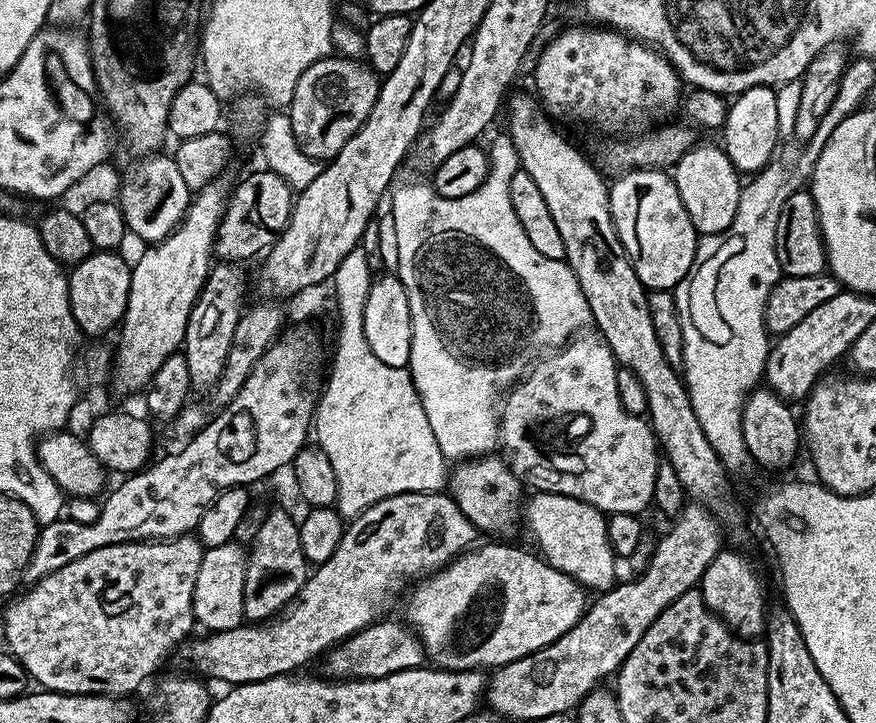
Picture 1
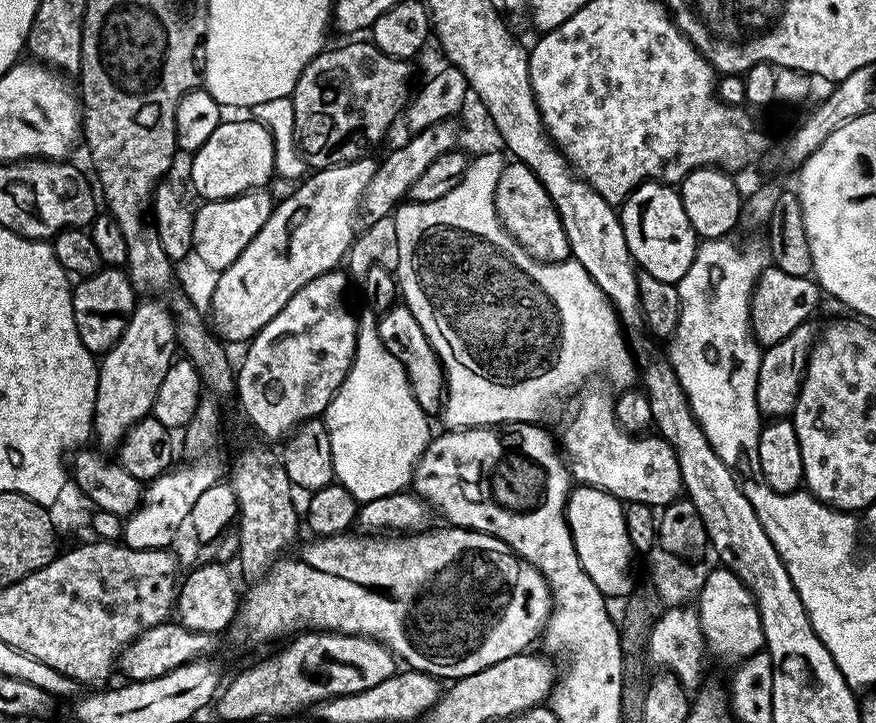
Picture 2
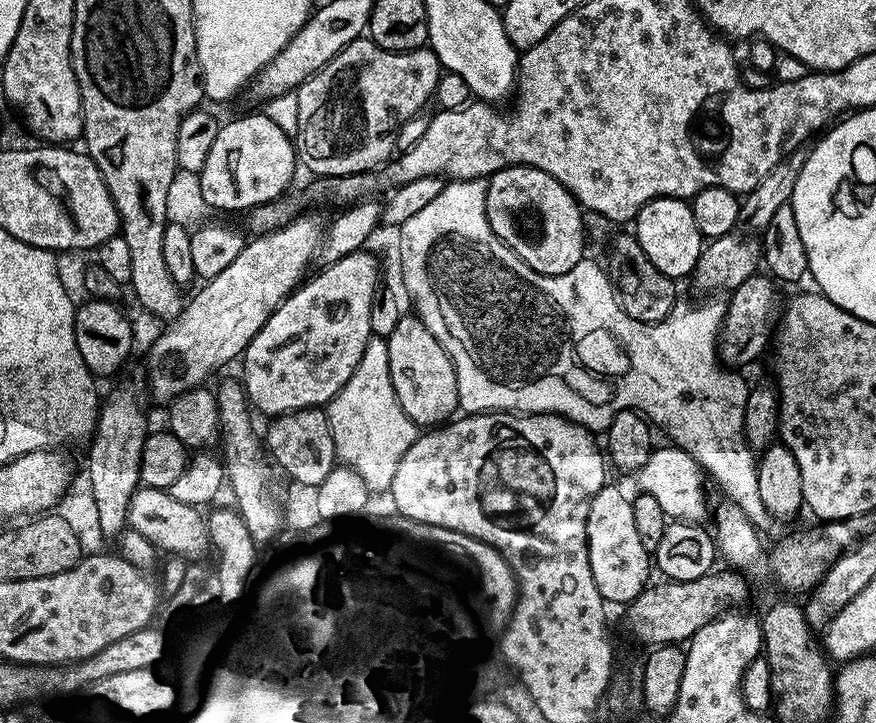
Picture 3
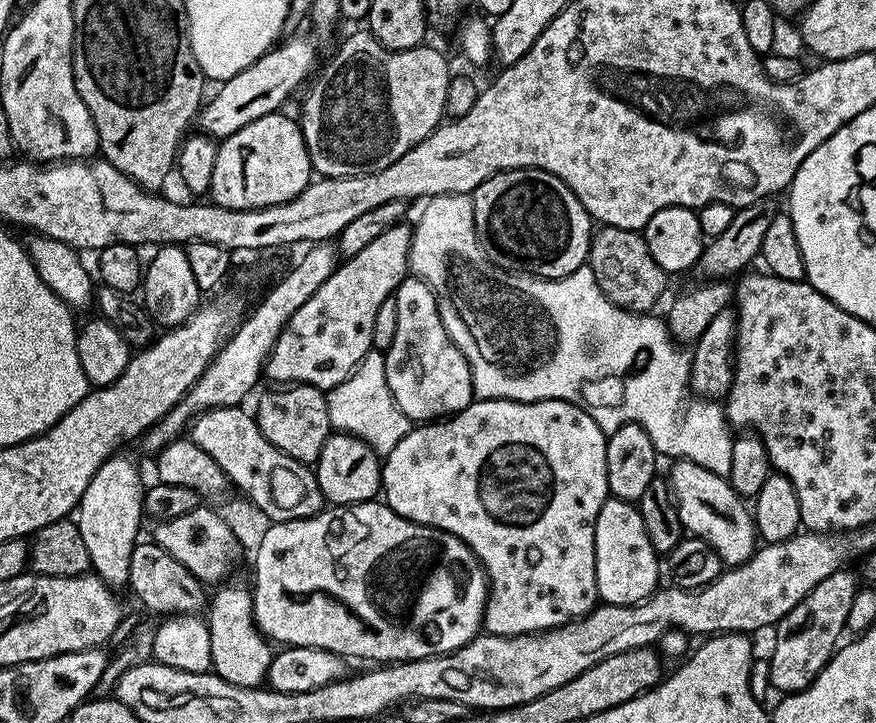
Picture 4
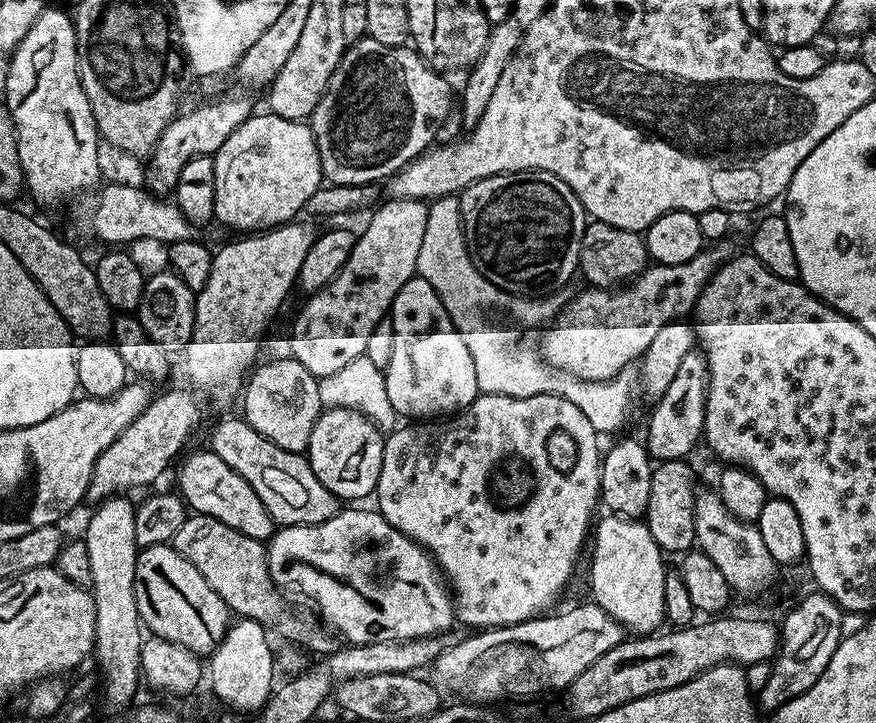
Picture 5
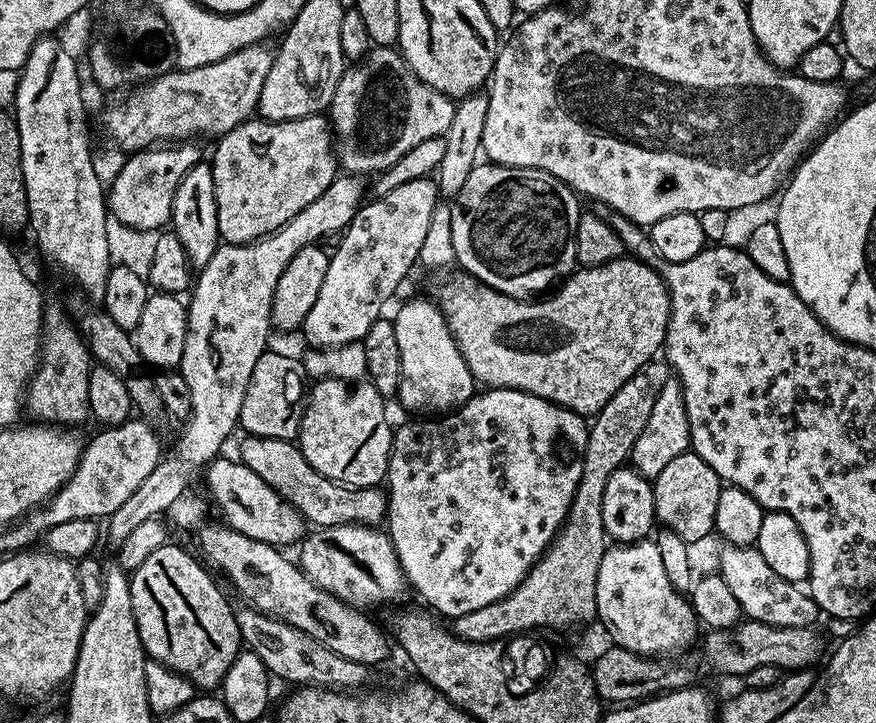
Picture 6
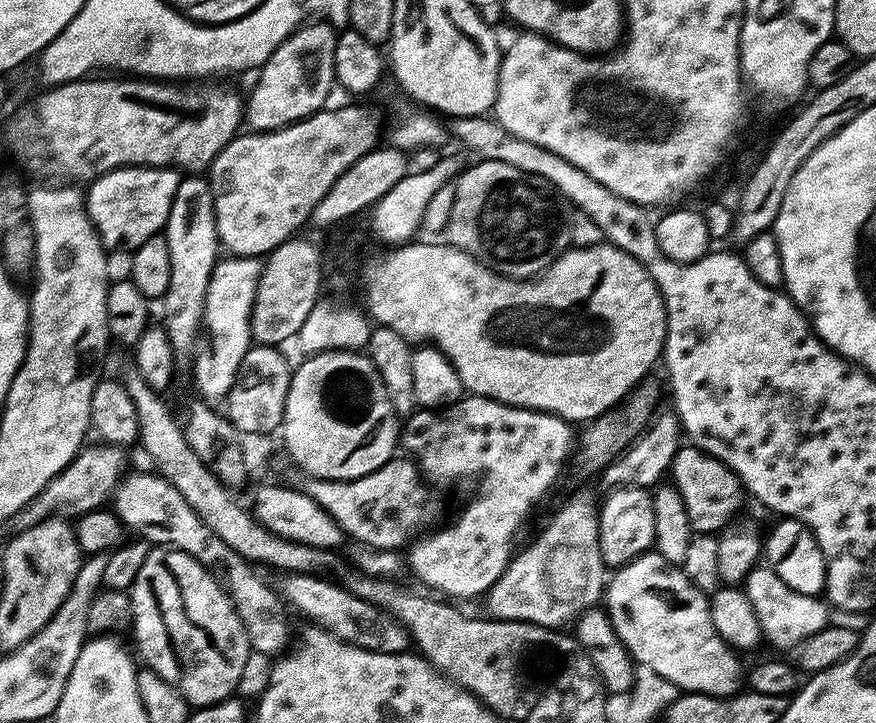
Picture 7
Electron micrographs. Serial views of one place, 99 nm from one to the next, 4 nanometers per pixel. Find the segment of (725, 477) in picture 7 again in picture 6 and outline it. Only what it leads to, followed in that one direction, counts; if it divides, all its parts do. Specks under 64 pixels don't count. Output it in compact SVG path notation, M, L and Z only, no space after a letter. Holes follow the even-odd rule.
M689 450L674 458L674 462L665 466L662 474L651 481L651 485L656 518L665 529L678 534L678 538L690 546L696 546L699 540L707 538L708 531L713 531L722 481L718 473L710 470L710 466L706 466L706 462L702 462L702 458L698 458L695 452Z

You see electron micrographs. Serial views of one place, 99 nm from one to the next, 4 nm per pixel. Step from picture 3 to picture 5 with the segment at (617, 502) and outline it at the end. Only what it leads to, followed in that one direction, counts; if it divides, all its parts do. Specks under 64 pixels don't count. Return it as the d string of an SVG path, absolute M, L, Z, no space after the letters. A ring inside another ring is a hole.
M615 514L605 517L594 528L596 545L592 548L591 599L629 633L655 633L665 623L665 553L654 542L647 523L636 518L621 518Z

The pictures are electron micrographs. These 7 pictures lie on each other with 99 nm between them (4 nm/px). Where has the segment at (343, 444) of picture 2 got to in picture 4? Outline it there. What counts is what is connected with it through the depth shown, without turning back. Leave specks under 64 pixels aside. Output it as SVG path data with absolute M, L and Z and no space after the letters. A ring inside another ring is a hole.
M373 350L361 359L356 371L349 374L340 387L331 389L328 396L328 409L333 429L346 430L350 436L363 438L375 450L377 456L388 455L402 438L406 438L410 421L394 402L390 386L386 382L386 366L383 364L384 352Z

